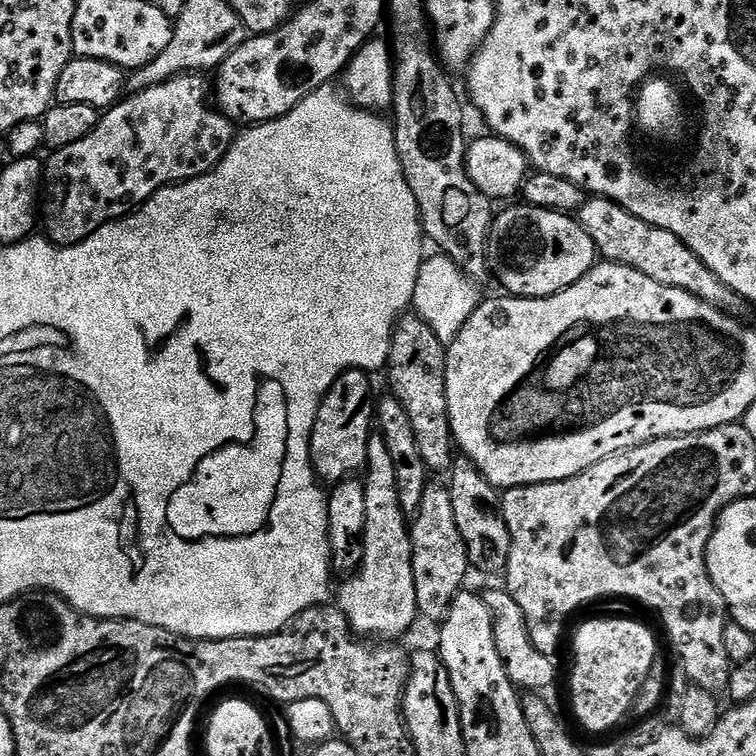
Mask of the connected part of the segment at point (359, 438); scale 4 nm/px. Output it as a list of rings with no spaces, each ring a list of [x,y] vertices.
[[[358,368],[343,372],[334,386],[330,386],[316,415],[310,438],[310,454],[312,468],[325,485],[335,486],[341,480],[355,477],[367,465],[368,439],[374,435],[374,399],[372,380],[368,375],[367,371]]]

